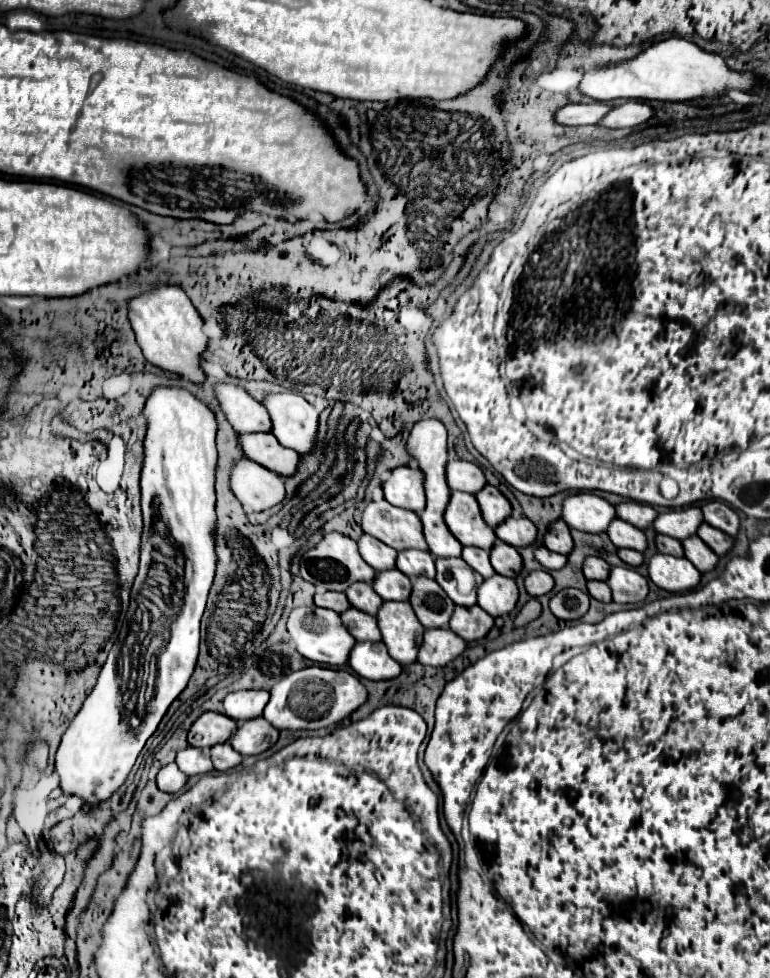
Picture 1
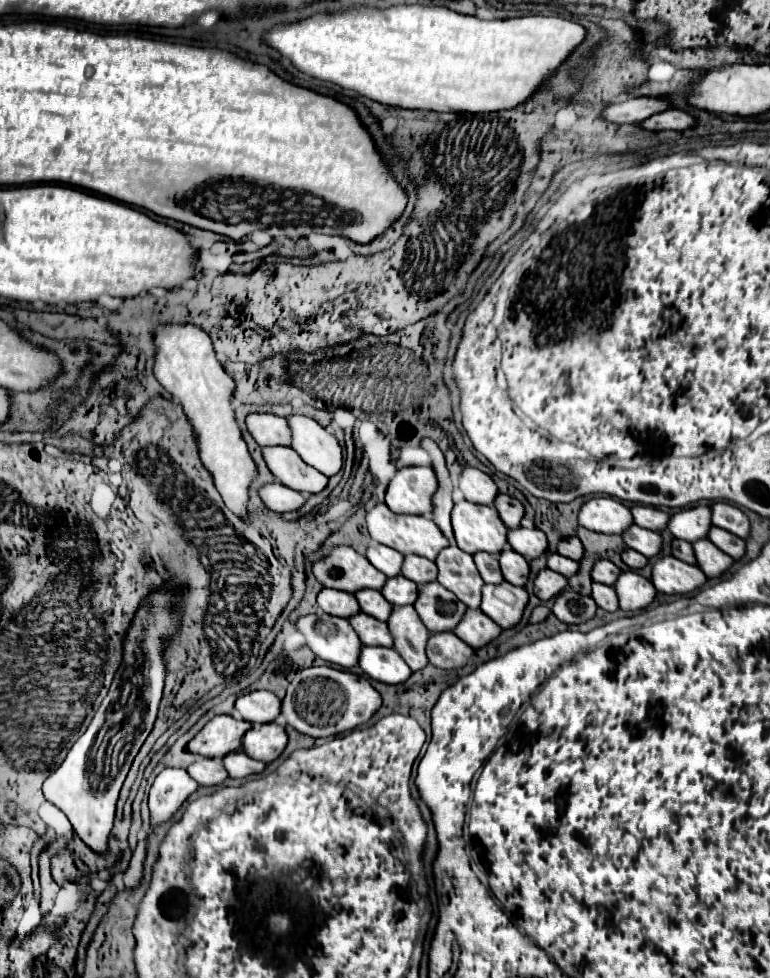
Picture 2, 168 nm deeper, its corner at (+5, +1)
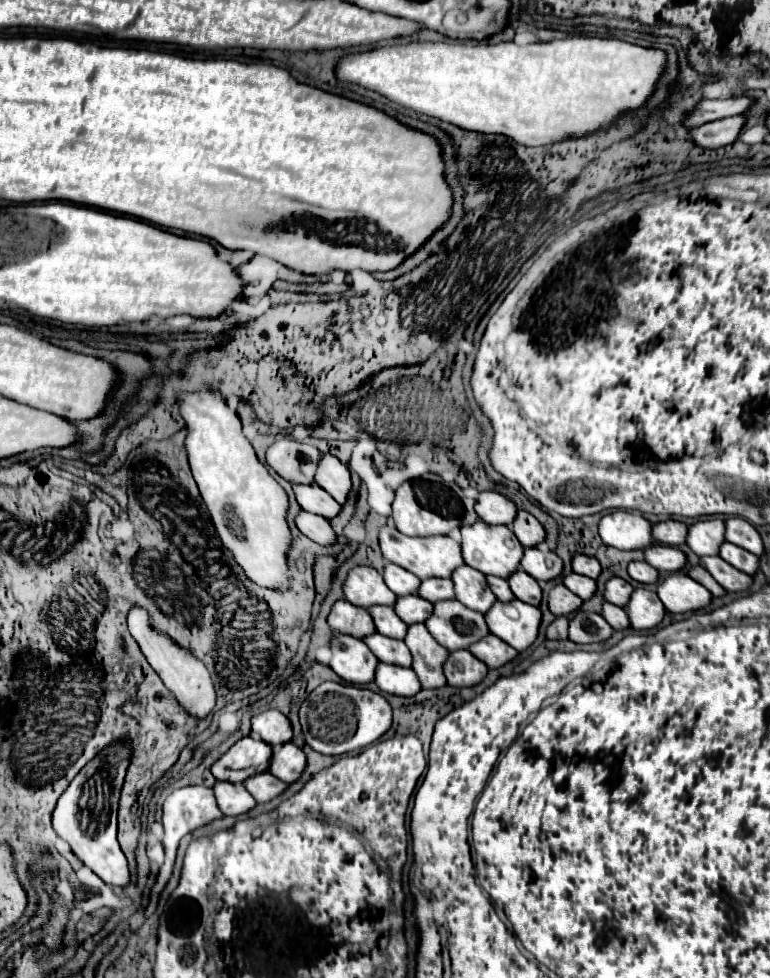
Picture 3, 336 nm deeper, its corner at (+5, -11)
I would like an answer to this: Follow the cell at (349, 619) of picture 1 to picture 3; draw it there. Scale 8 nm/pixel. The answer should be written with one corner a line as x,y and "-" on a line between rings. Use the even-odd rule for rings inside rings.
374,634
374,636
366,636
364,642
374,652
374,656
384,664
396,664
396,666
412,664
412,656
410,656
410,650
406,648
404,640
394,640
394,638
386,638
382,634

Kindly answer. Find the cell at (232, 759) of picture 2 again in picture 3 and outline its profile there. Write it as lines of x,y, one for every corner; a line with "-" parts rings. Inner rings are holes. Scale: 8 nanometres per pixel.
270,772
256,774
256,776
248,778
248,780
244,782
244,786
246,786
246,790
248,790
258,802
262,802
262,804
274,800
276,796
280,796
280,794
288,788
286,782
278,780
278,778
272,776

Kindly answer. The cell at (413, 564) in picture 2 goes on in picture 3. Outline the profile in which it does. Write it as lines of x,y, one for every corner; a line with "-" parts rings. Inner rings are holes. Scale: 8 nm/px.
428,578
422,582
418,596
426,598
432,604
436,604
438,600
452,600
454,598
454,582
446,580
446,578

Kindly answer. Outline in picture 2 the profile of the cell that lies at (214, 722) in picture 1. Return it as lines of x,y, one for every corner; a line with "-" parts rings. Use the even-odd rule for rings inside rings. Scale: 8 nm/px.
214,716
204,728
190,740
188,748
194,754
222,758
228,752
240,748
244,732
250,728
246,720
236,720
232,716

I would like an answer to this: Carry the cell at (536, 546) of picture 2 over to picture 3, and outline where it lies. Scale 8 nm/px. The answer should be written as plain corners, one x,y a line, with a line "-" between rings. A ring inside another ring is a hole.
526,548
520,566
538,582
556,580
564,568
562,560
552,550
542,550
542,548

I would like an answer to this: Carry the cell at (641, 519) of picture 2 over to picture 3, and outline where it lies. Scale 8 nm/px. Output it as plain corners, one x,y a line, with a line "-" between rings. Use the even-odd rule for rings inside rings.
678,520
658,522
658,524
654,524
654,528
652,528
654,540
664,542
664,544
668,544
668,546
680,546
680,544
684,544
686,532
688,532
688,526
686,526
684,522
678,522

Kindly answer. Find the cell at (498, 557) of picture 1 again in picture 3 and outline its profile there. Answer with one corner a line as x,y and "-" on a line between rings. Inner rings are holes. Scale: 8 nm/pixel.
518,568
510,578
510,588
514,592
514,596
526,604
532,606
540,606
542,602
542,588
538,586
538,582
534,578
530,578
526,572
522,572
522,568

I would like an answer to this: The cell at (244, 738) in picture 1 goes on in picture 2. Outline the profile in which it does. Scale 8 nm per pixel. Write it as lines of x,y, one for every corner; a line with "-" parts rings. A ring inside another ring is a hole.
276,722
268,724
252,724
252,728
244,734
240,750
246,752
250,758
260,762
272,762
280,756
288,742
284,726

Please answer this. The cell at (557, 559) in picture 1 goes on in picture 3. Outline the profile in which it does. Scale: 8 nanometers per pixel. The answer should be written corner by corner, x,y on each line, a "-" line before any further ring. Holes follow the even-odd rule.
570,574
562,580
562,584
574,592
576,596
580,596
582,600
590,600
596,592
596,580
588,578
588,576
580,576
580,574

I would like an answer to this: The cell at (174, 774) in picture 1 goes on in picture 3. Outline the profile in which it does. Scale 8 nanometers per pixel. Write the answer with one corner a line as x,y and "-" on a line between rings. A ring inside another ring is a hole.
184,786
184,788
174,790
174,792
166,798
166,802
164,802
164,816
162,816
162,824
164,824
164,838
162,838
162,844
164,844
165,850
164,866
162,866
162,870
160,870
160,874
158,874
156,886
152,888
152,902
150,902
150,904
154,904
154,902
158,900
160,892
166,888
166,884
168,884
168,880
170,880
170,876
172,876
172,868
174,868
174,860
176,860
178,842
180,842
186,834
190,834
190,832
194,832
194,830
198,830
198,828
202,828
202,826
206,826
206,824
210,824
212,820
218,820
218,818
222,818
222,816
224,816
224,814
218,810
218,804
216,804
216,800
214,800
212,788
206,788
206,786

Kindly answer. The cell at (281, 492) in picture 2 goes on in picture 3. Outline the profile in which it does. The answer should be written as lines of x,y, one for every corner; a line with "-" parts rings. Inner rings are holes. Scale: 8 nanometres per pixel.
300,512
296,516
296,526
314,542
318,542
320,546
334,546
338,542
338,536
334,532
334,528
330,526
330,522
322,516
310,514
310,512

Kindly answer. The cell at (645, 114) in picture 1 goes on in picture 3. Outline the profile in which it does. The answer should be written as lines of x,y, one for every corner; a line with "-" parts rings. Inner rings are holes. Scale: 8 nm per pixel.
744,116
722,118
722,120
708,122
708,124
694,128
692,136
694,136
696,144
702,148
722,148
722,146
736,142
744,124
746,124

